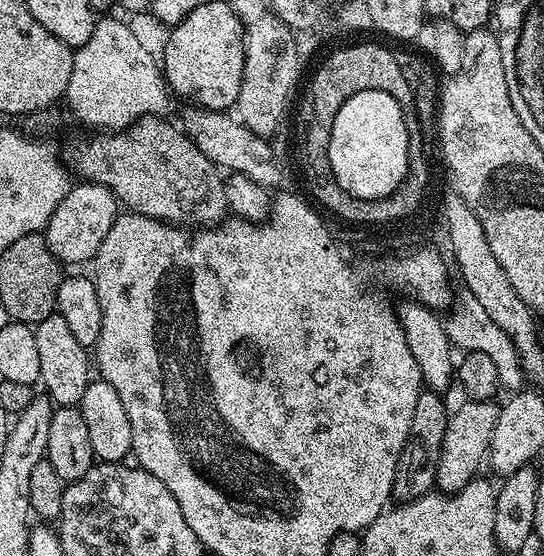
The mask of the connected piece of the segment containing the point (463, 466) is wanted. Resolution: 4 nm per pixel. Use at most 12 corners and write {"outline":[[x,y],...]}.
{"outline":[[467,400],[447,418],[435,488],[480,475],[500,405]]}

